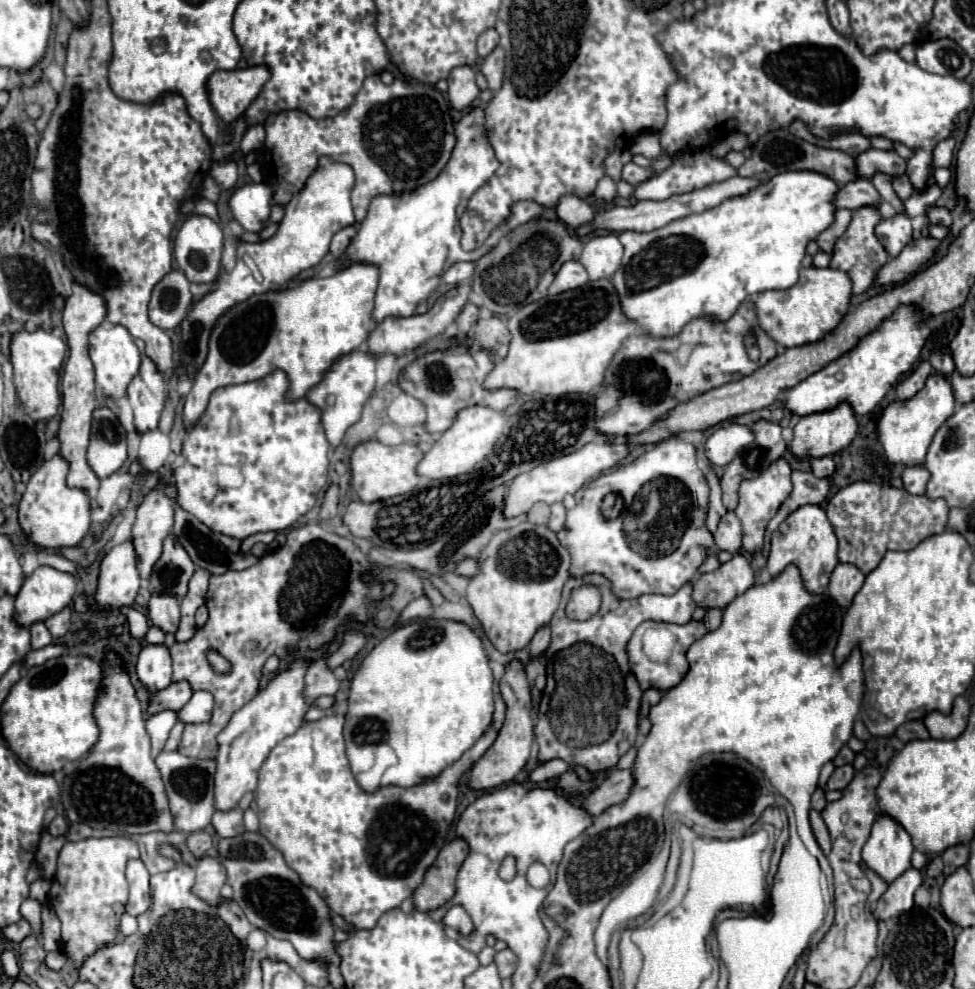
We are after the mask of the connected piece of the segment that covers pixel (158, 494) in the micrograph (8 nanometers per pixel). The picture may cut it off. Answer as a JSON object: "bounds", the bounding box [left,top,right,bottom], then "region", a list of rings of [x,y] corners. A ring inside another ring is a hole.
{"bounds":[133,484,177,580],"region":[[[165,484],[165,486],[157,486],[155,490],[151,490],[143,502],[137,508],[137,520],[133,524],[133,548],[137,552],[137,568],[139,568],[139,576],[143,580],[151,578],[153,566],[155,562],[161,558],[163,552],[163,540],[167,538],[167,534],[171,532],[173,526],[173,508],[177,504],[177,492],[173,484]]]}

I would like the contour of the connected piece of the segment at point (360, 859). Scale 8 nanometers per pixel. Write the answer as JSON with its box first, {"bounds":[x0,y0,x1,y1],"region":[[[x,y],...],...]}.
{"bounds":[255,696,505,928],"region":[[[495,696],[495,712],[489,730],[449,768],[445,768],[437,778],[431,778],[413,788],[387,786],[369,794],[357,784],[351,774],[349,760],[345,756],[343,738],[343,716],[325,716],[315,722],[307,722],[293,736],[283,738],[267,756],[259,770],[259,786],[255,790],[259,832],[283,854],[289,868],[293,868],[301,882],[315,888],[329,908],[361,928],[375,928],[381,914],[399,904],[413,894],[421,884],[425,870],[437,858],[439,848],[445,844],[449,826],[455,820],[457,810],[457,784],[461,776],[485,754],[485,750],[495,742],[497,732],[505,718],[505,702]]]}

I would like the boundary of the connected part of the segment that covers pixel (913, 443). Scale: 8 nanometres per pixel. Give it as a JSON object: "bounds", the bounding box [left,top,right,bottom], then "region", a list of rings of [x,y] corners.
{"bounds":[879,372,955,466],"region":[[[931,372],[925,386],[911,400],[891,402],[879,422],[879,442],[883,446],[885,458],[889,464],[913,466],[923,464],[927,448],[937,432],[937,428],[955,412],[955,394],[949,378],[943,374]]]}

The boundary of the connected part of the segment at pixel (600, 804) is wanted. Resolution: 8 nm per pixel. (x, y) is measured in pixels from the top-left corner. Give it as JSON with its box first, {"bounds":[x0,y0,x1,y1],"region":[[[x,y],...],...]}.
{"bounds":[583,770,635,814],"region":[[[615,770],[603,784],[599,784],[599,788],[595,788],[583,802],[583,806],[593,814],[601,814],[603,810],[607,810],[609,806],[615,804],[623,804],[631,790],[633,790],[635,778],[633,778],[633,770]]]}

